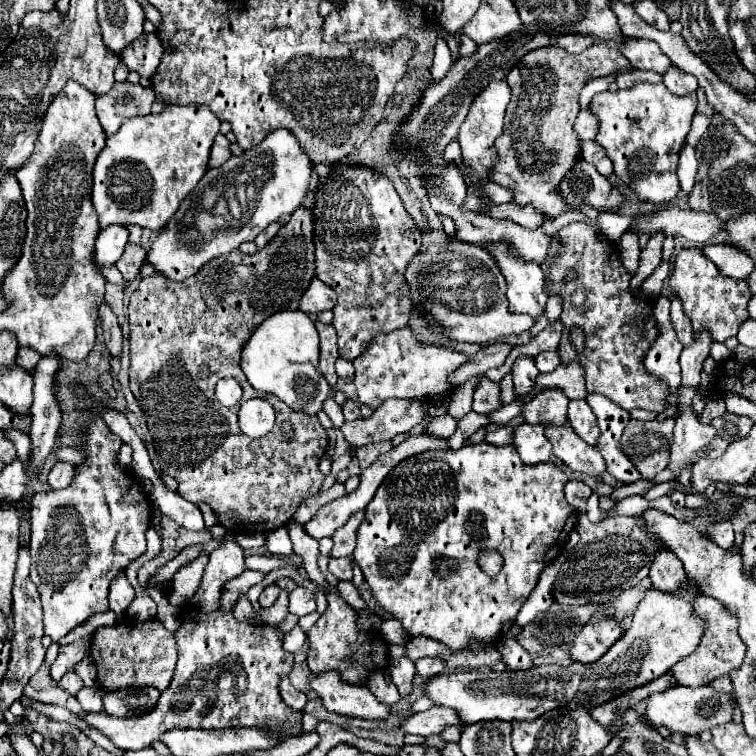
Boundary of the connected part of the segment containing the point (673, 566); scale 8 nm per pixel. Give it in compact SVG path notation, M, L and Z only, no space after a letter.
M659 546L653 552L649 578L655 588L665 590L665 592L675 592L677 586L685 580L685 576L687 574L683 570L683 564L681 560L677 560L677 556L673 556L673 552L669 552L663 546Z

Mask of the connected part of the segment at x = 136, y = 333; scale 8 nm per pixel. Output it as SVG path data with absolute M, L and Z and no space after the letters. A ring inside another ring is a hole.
M307 202L307 204L299 206L299 208L291 214L289 222L279 230L277 238L273 238L265 248L257 250L255 254L243 254L243 252L239 252L239 250L233 250L233 252L227 254L227 258L219 258L219 256L217 256L217 258L209 260L195 276L189 276L189 278L185 278L185 280L181 280L181 282L175 282L175 280L171 280L171 278L167 278L167 276L163 276L163 274L147 276L147 278L143 278L143 280L139 282L137 290L131 294L131 300L129 300L129 322L131 322L131 332L129 332L129 356L131 356L129 378L131 378L131 392L133 392L133 396L137 398L141 410L143 410L143 414L145 414L149 432L151 432L151 436L153 436L153 440L155 440L155 450L157 450L157 458L159 458L159 466L161 466L161 470L163 470L165 474L169 474L169 476L173 476L173 478L177 480L177 484L179 484L177 492L179 492L185 500L189 500L189 502L193 502L193 504L209 504L211 510L213 510L215 516L217 516L217 522L219 522L223 528L225 528L225 526L245 526L245 528L225 528L225 530L231 532L231 534L239 534L239 532L241 532L241 534L253 534L255 530L277 530L277 528L285 526L285 524L293 518L297 506L299 506L303 500L307 500L309 496L319 494L321 482L325 480L325 476L323 476L323 472L317 468L317 464L319 464L319 458L325 454L329 442L327 442L327 432L325 432L325 428L319 424L317 416L307 416L307 414L301 414L301 412L297 414L297 412L293 412L289 406L285 406L277 396L265 394L265 392L259 392L259 390L251 388L251 384L245 380L245 374L243 374L241 368L239 368L241 344L245 344L245 340L249 338L251 328L255 328L261 320L265 320L267 316L271 316L271 314L277 312L277 310L285 310L285 308L297 310L303 292L307 290L307 286L311 284L311 280L313 280L313 276L315 276L315 244L313 244L313 228L315 228L313 224L315 224L315 222L313 222L313 208L315 208L315 202ZM225 376L231 376L231 378L235 378L235 380L241 382L241 386L243 386L243 398L241 398L241 402L245 402L247 398L255 398L255 396L257 396L257 398L265 398L265 400L271 402L271 406L275 408L275 414L277 414L277 422L275 422L275 428L273 428L273 432L271 432L269 436L263 436L261 440L249 440L249 438L239 430L239 424L237 424L239 404L233 406L233 408L225 408L225 406L221 406L221 404L215 400L215 396L213 396L213 386L215 386L215 382L217 382L219 378L225 378ZM283 422L291 422L291 424L293 424L293 434L291 434L291 438L285 438L285 434L283 434L283 430L281 430Z

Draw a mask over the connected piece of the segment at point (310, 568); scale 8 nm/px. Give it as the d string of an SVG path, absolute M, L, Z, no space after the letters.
M295 520L287 526L287 530L289 530L289 538L291 538L291 542L293 542L293 552L297 552L297 554L303 558L303 566L305 566L309 578L311 578L315 584L327 588L329 584L325 582L325 578L323 578L323 574L319 572L319 566L317 566L319 542L313 540L313 538L305 532L303 524L299 524L299 522L295 522Z

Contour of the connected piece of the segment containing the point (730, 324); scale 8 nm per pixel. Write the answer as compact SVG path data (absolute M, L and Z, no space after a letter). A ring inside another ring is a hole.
M683 248L675 258L673 274L669 276L669 290L683 304L683 312L691 320L693 332L709 332L713 340L725 342L735 336L739 326L749 318L747 302L751 292L743 280L729 280L729 276L721 276L715 264L709 262L699 248Z

